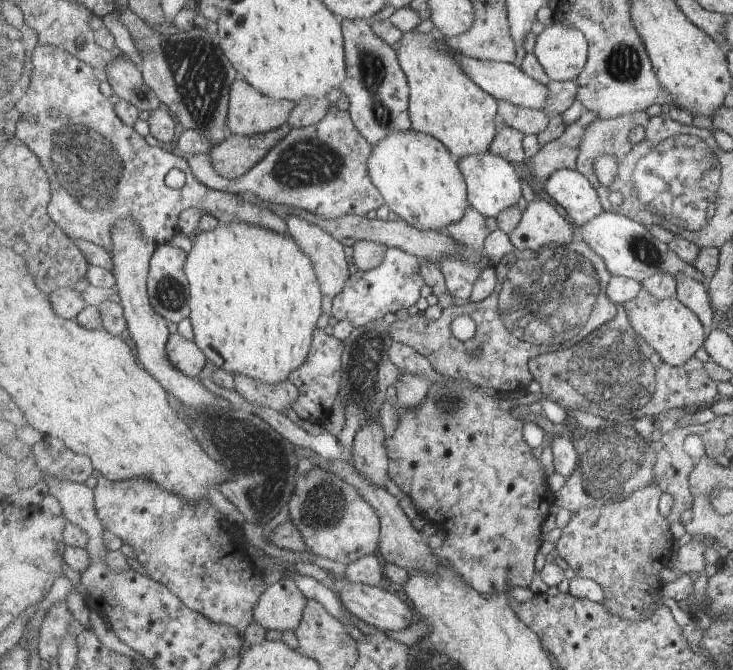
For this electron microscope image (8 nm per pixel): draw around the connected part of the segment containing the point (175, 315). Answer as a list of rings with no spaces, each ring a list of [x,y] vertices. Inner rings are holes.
[[[160,245],[153,255],[148,276],[148,293],[154,309],[165,320],[179,324],[192,314],[192,288],[186,275],[188,254],[171,245]]]

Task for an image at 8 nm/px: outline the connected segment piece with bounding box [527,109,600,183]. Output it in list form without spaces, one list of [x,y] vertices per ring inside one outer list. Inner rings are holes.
[[[584,109],[581,116],[567,128],[563,136],[546,144],[531,160],[527,160],[530,174],[537,181],[545,183],[554,172],[561,169],[575,170],[585,133],[599,118],[595,111]]]

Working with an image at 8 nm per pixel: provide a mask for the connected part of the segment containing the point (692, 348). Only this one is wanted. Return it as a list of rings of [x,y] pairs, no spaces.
[[[643,288],[639,296],[626,302],[624,307],[636,331],[660,353],[664,362],[676,367],[683,366],[695,357],[697,351],[706,344],[709,334],[705,325],[697,316],[697,313],[693,312],[693,309],[681,302],[678,295],[658,299]]]

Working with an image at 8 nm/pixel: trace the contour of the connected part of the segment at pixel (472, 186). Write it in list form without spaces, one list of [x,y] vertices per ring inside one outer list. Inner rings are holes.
[[[487,151],[458,161],[461,172],[464,172],[468,184],[468,202],[479,212],[482,212],[485,216],[497,218],[503,210],[519,202],[519,198],[523,194],[521,176],[517,175],[517,170],[515,170],[515,166],[510,160],[494,152]]]

